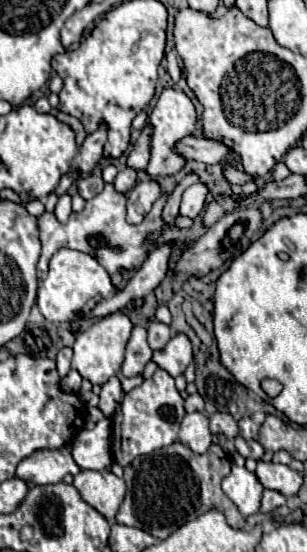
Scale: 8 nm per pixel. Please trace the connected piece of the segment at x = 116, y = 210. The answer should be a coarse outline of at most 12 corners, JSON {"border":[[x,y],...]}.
{"border":[[106,183],[64,225],[38,217],[38,281],[62,247],[92,255],[110,275],[138,271],[154,249],[168,195],[138,225],[126,195]]}

